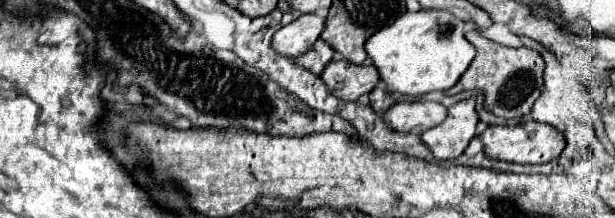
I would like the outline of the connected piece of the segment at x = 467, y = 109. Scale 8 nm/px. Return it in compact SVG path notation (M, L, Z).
M475 97L455 103L449 107L449 115L443 123L423 133L425 145L429 145L437 161L459 157L475 135L479 115L475 111Z

